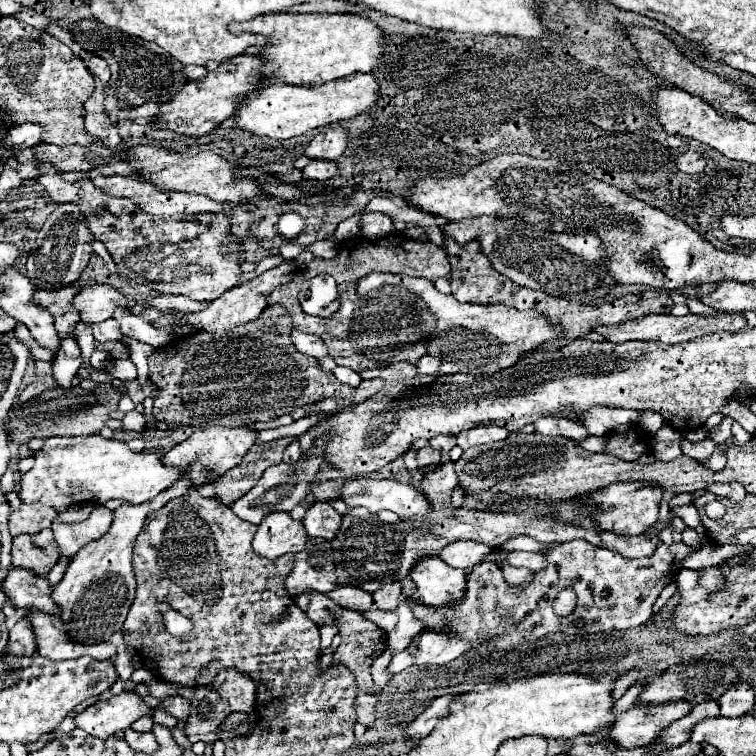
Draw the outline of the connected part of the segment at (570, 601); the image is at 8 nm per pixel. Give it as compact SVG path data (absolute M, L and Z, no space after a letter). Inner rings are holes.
M561 590L555 604L553 604L553 610L557 616L569 616L571 610L575 608L575 602L577 602L577 596L575 596L575 590Z

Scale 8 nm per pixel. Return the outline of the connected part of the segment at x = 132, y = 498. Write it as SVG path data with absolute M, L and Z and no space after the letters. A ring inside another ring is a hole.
M99 434L47 438L45 444L33 452L33 458L35 466L19 480L19 498L27 504L41 502L59 512L69 510L73 504L105 504L111 498L143 504L183 476L179 470L165 466L155 454L135 454L125 442L107 440Z

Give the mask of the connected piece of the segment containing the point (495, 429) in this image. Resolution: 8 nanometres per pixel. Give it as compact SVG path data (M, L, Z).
M477 426L471 428L467 432L457 434L457 444L467 450L471 446L479 446L479 444L491 444L491 442L499 442L505 440L509 436L509 432L505 428L499 426Z

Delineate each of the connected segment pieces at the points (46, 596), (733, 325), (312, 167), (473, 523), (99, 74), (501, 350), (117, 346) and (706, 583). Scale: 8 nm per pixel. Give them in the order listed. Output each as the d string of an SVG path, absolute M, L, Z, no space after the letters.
M11 566L7 580L3 582L5 594L17 608L29 608L29 610L41 610L43 614L59 616L61 610L57 610L51 592L53 586L47 578L35 576L29 570Z
M647 314L641 316L637 320L629 320L623 324L615 324L615 326L597 326L593 328L597 334L601 334L605 340L609 342L627 342L627 340L651 340L651 342L663 342L663 344L679 344L685 340L693 340L705 334L713 334L713 332L739 332L743 330L747 324L743 314L717 314L715 318L703 318L703 316L695 316L695 314L687 314L687 316L673 316L673 314Z
M311 160L311 164L307 164L303 168L303 176L307 180L325 182L325 180L333 178L335 174L337 174L337 166L335 166L335 162L329 162L329 160Z
M439 434L429 440L429 446L441 452L441 464L435 466L427 478L423 478L421 490L433 510L429 518L413 518L413 522L381 522L377 514L369 514L365 508L353 508L343 516L337 536L331 540L333 556L337 558L337 586L357 586L373 594L385 582L403 580L409 570L417 564L417 560L425 556L437 556L441 550L455 540L475 540L489 548L499 548L511 538L531 536L541 544L569 542L583 538L595 546L603 546L599 530L583 528L577 524L557 522L557 518L545 516L529 516L529 514L503 514L503 512L473 512L473 510L457 510L451 506L451 492L457 484L457 476L453 470L453 462L449 460L449 450L455 446L455 436Z
M81 50L79 56L81 56L81 60L85 62L85 66L89 68L89 72L91 72L97 80L101 80L103 84L109 82L109 68L107 68L107 64L105 64L103 58L99 58L99 56L91 54L91 52L85 52L85 50Z
M369 274L367 278L359 280L357 292L365 296L371 290L377 290L381 286L403 286L413 290L417 296L425 300L429 310L437 316L437 334L429 340L427 350L431 356L439 358L443 364L439 368L441 374L495 374L499 370L505 370L513 366L525 352L533 350L535 346L553 340L561 326L549 324L549 320L535 312L525 310L519 312L515 308L507 308L503 304L499 306L475 306L475 304L459 304L453 294L445 296L441 294L429 280L425 278L409 278L409 276L397 276L397 274Z
M95 342L95 350L103 350L111 354L111 358L129 358L131 352L123 342Z
M711 566L711 568L701 570L699 582L701 582L703 588L707 588L707 590L721 590L723 584L725 584L725 578L723 578L723 572L719 570L719 566Z

